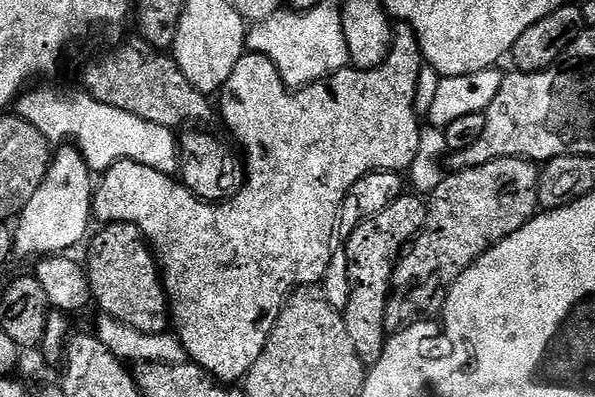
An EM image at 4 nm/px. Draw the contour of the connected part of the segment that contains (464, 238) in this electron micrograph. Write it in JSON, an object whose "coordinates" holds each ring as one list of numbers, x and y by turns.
{"coordinates":[[493,158,488,164,480,164,476,168,468,168,467,170,455,170,447,173,442,179,442,183,434,189,433,194,428,198,428,213,426,216,426,225,421,234,414,239,408,250,408,270,422,270,422,274,430,274,430,270,438,270,438,274,442,274,442,278,459,278,476,260,480,260,480,256,484,256,484,252,488,252,496,244,500,244,500,240,504,240,508,236,512,236,512,232,516,232,520,228,524,228,524,224,528,224,528,220,532,220,534,215,539,213,539,179,540,170,535,163,528,158]]}

